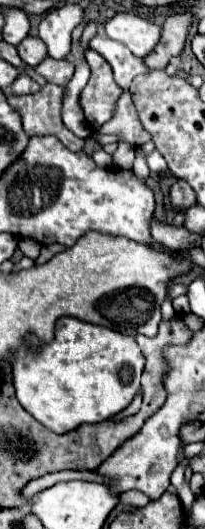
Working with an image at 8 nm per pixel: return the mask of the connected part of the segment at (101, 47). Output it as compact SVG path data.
M95 35L91 41L89 41L89 47L95 49L97 53L101 53L109 65L113 67L113 75L115 75L115 81L123 87L123 89L129 89L129 83L135 75L141 75L141 73L147 73L149 69L145 67L143 59L131 55L131 51L123 45L123 43L117 43L113 39L101 39L99 35Z

